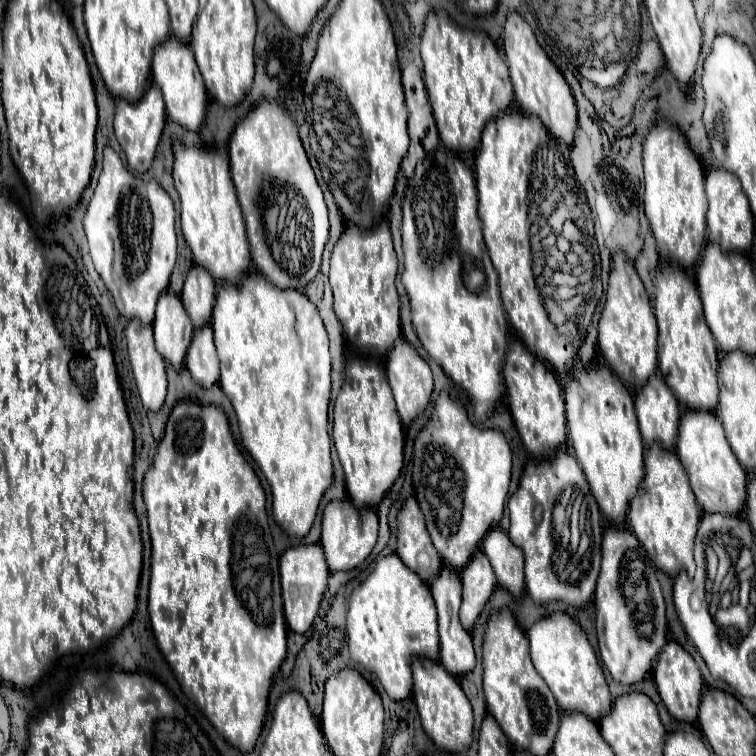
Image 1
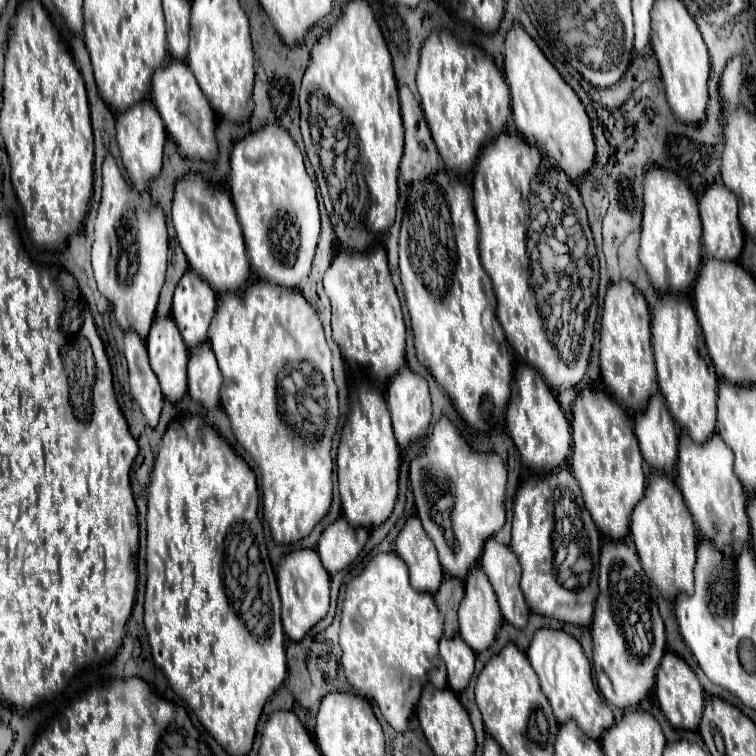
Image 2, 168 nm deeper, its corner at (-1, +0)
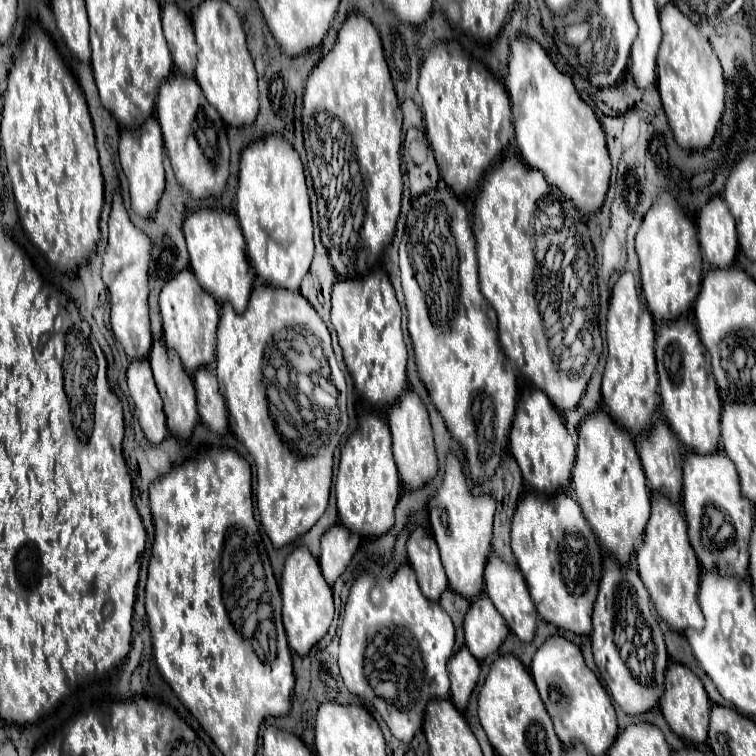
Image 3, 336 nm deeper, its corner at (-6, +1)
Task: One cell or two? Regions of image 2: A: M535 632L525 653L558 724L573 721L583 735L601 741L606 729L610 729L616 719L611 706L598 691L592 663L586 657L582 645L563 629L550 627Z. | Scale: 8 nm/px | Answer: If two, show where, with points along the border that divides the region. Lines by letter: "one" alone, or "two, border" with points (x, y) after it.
A: one

